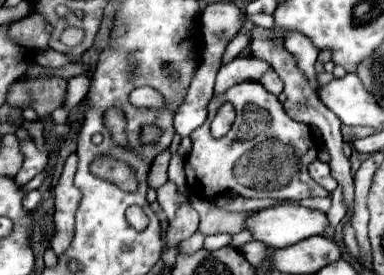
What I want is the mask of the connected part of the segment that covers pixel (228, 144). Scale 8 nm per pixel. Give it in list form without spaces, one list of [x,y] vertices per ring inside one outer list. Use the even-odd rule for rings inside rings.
[[[244,81],[220,95],[214,95],[208,105],[207,119],[190,134],[190,139],[192,151],[186,157],[186,183],[192,193],[196,193],[198,185],[202,195],[208,199],[226,191],[236,191],[242,197],[274,197],[292,201],[328,195],[328,191],[308,175],[308,165],[318,153],[312,129],[290,119],[282,109],[282,103],[258,81]],[[227,101],[236,107],[236,121],[222,139],[212,139],[210,124],[217,109]]]

